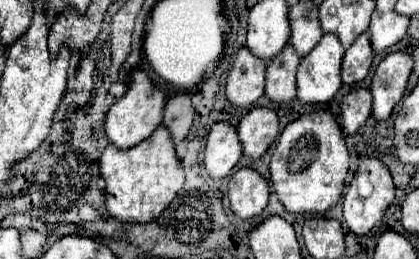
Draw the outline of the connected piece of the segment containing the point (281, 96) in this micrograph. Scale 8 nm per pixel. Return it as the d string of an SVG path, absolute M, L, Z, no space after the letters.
M286 44L266 68L266 96L272 102L290 102L296 98L296 68L300 64L300 56L296 50Z

